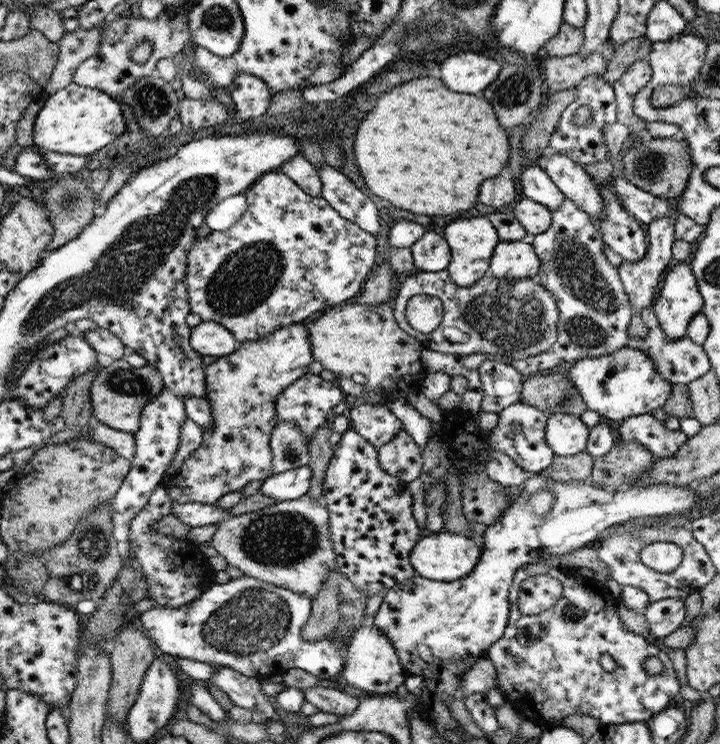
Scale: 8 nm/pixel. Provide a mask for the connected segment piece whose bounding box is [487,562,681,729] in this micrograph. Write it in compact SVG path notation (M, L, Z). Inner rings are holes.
M536 562L532 564L526 564L526 566L521 566L520 570L516 571L514 575L512 586L509 590L509 619L506 625L504 634L500 640L497 640L490 648L487 650L487 657L494 663L496 667L496 680L498 687L501 688L502 693L504 693L504 698L506 703L512 705L520 715L525 717L528 721L537 722L544 728L558 726L562 723L562 719L574 714L588 715L599 720L601 725L608 726L608 724L624 724L624 722L642 722L646 723L651 720L657 713L665 710L667 707L672 705L673 698L680 693L681 685L678 683L677 675L675 674L675 668L673 665L673 660L671 659L671 654L666 654L658 648L649 636L639 635L634 632L630 632L623 627L622 621L620 620L619 614L616 612L616 604L612 602L612 595L608 588L598 583L594 578L588 578L580 575L579 572L573 571L572 569L563 567L554 567L551 563L541 563ZM533 575L549 575L554 577L557 581L560 581L563 586L562 598L554 605L548 609L539 612L538 614L521 614L519 611L519 606L517 605L517 593L521 582L528 579L528 577ZM602 654L610 654L616 662L616 667L613 671L607 672L600 665L600 656ZM651 656L655 656L662 661L664 664L664 673L662 675L648 675L644 668L644 663L650 660Z

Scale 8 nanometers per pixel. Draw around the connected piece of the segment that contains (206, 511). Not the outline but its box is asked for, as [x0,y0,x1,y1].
[171,503,229,527]

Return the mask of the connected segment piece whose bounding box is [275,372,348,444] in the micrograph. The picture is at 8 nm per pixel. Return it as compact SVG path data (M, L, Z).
M308 372L297 378L276 397L277 422L292 421L296 423L308 444L315 430L331 420L332 408L347 398L336 380L326 381L320 375Z

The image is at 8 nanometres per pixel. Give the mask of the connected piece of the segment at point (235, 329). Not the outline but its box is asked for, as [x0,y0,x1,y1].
[184,170,376,344]

